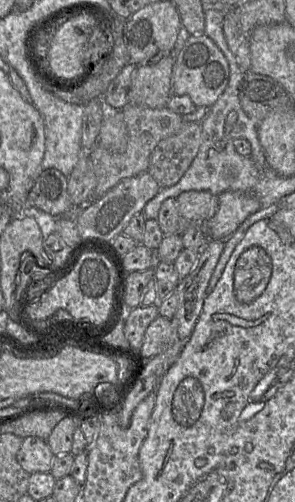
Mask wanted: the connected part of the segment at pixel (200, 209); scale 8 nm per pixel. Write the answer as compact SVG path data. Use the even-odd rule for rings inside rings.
M208 191L182 192L176 200L180 214L191 222L208 220L218 209L218 196Z

